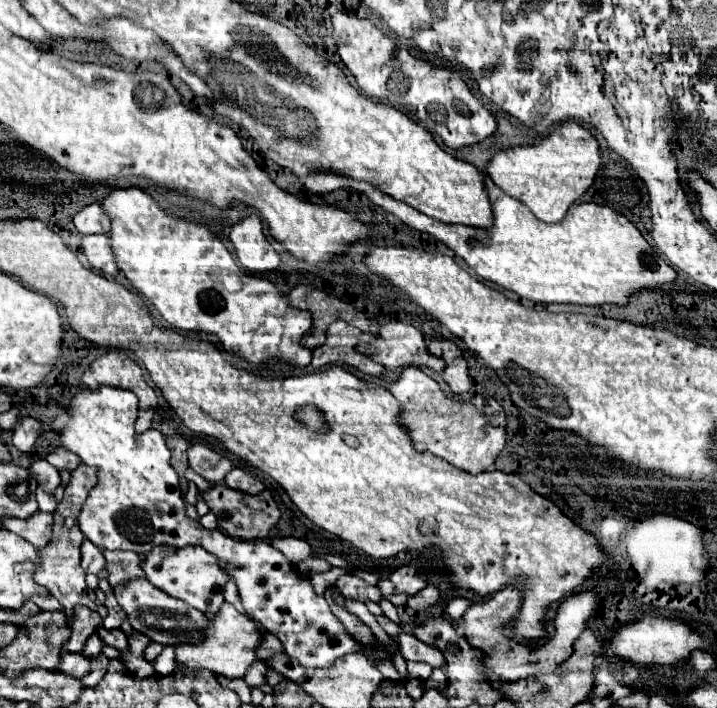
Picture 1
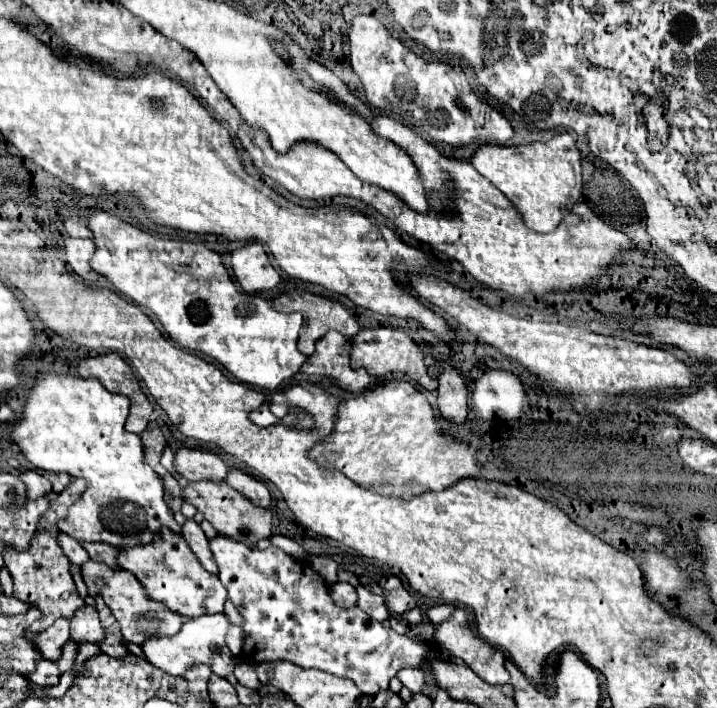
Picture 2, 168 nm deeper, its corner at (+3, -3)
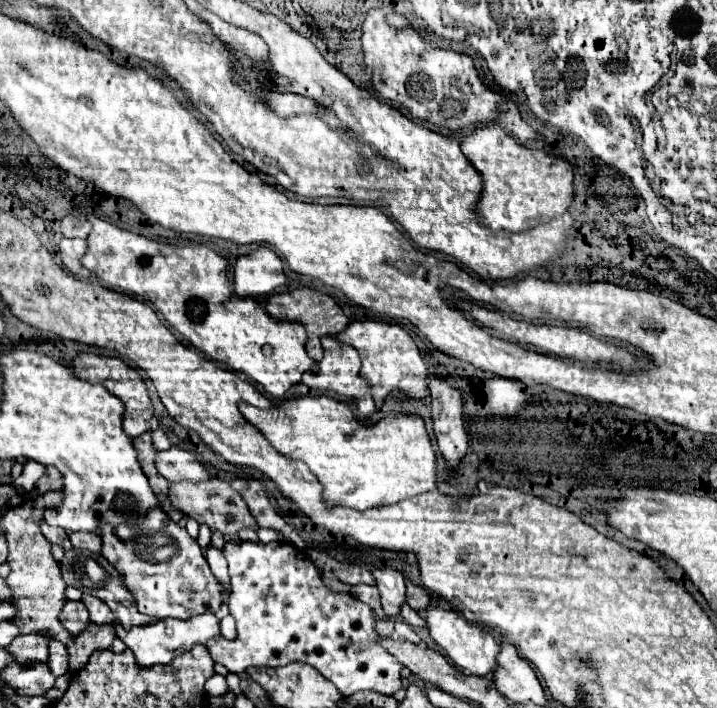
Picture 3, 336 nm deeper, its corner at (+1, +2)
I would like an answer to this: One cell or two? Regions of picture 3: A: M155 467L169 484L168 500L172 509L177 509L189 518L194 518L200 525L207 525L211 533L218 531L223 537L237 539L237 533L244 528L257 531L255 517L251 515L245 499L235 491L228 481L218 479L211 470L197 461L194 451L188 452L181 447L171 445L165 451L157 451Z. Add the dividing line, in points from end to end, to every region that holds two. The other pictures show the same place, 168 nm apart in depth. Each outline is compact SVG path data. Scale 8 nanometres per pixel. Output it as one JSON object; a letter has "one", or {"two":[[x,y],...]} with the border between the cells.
{"A":{"two":[[212,476],[196,482],[181,480],[170,483]]}}

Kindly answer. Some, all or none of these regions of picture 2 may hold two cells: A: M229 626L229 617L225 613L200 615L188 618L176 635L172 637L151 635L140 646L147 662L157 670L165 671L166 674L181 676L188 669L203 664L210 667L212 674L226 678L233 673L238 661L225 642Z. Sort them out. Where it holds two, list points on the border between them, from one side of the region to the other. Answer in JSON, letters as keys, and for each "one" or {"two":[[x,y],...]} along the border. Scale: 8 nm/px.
{"A":"one"}

